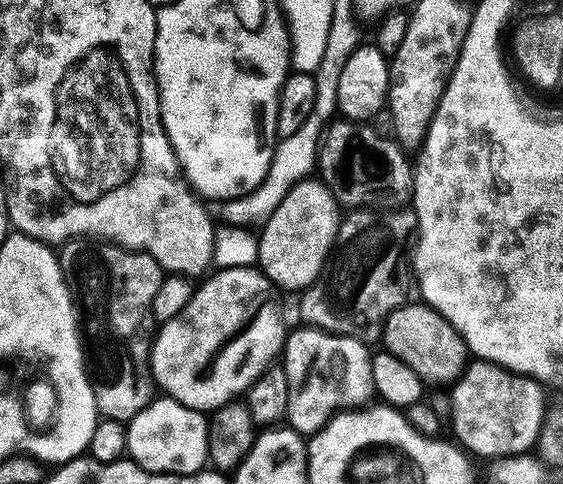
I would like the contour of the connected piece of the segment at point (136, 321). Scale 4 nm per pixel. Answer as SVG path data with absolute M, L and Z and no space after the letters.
M118 244L107 252L107 258L111 261L111 270L115 273L115 309L113 310L115 329L119 329L123 337L129 338L131 353L135 353L135 361L140 361L141 364L131 365L131 373L127 373L123 381L99 381L99 373L95 373L95 369L103 369L103 361L95 361L95 353L91 351L86 354L85 363L100 418L108 417L126 423L153 400L153 392L151 393L153 378L148 361L153 330L157 322L151 314L151 304L153 295L157 295L157 287L161 287L165 271L159 266L157 259L153 259L153 255L138 249L120 247Z

